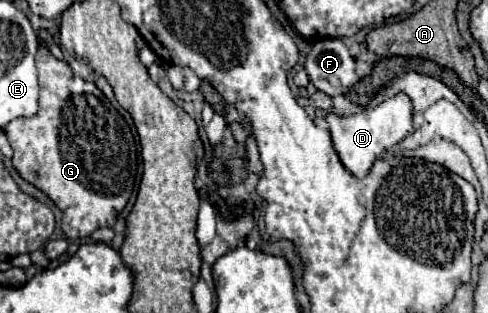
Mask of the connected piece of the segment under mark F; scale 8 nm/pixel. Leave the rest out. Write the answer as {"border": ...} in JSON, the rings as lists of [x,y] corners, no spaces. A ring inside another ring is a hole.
{"border":[[[324,38],[314,42],[310,54],[306,56],[304,68],[316,90],[326,92],[328,96],[344,94],[358,82],[354,58],[340,38]]]}

